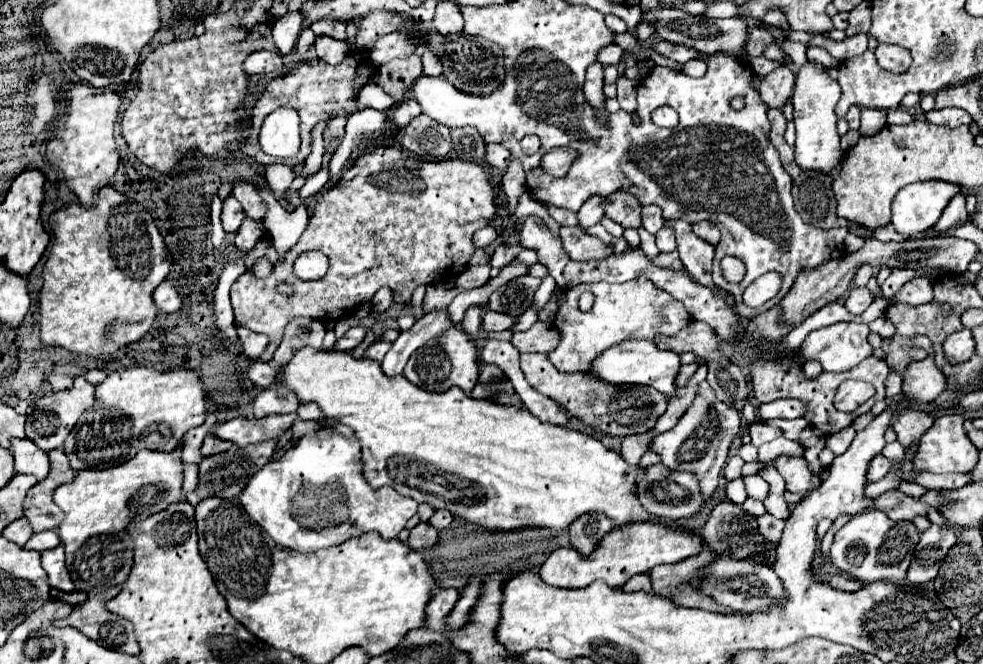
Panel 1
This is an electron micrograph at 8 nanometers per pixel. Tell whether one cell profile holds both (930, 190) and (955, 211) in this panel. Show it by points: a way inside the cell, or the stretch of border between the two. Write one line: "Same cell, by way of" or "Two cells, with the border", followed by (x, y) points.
Two cells, with the border (932, 229), (937, 224), (949, 201), (957, 193), (963, 191)

